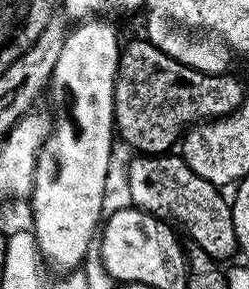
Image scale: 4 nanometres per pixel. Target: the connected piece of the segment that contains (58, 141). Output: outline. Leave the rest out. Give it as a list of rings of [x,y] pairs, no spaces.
[[[95,17],[79,22],[78,27],[67,34],[64,49],[60,49],[60,58],[48,84],[52,108],[52,126],[50,135],[44,141],[36,157],[34,184],[28,196],[30,211],[34,214],[32,230],[38,254],[51,268],[59,267],[59,272],[70,273],[86,258],[86,250],[95,238],[104,219],[102,198],[106,195],[106,178],[110,175],[110,154],[116,144],[114,129],[114,90],[116,73],[123,44],[118,43],[118,31],[111,20]]]

